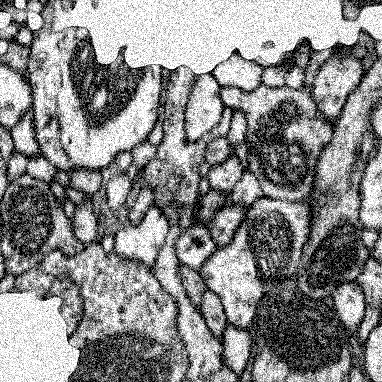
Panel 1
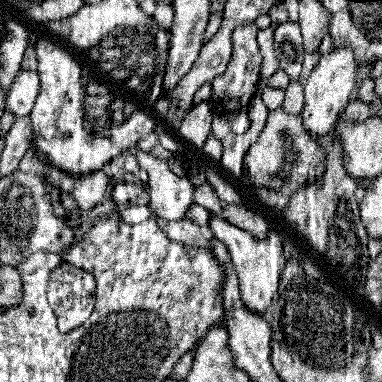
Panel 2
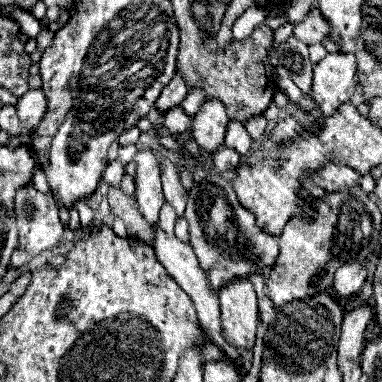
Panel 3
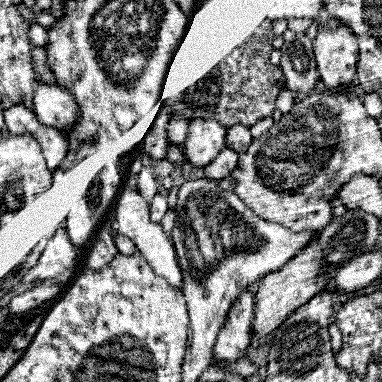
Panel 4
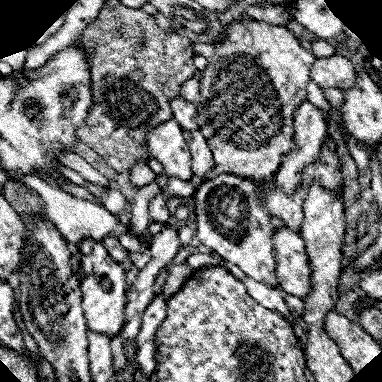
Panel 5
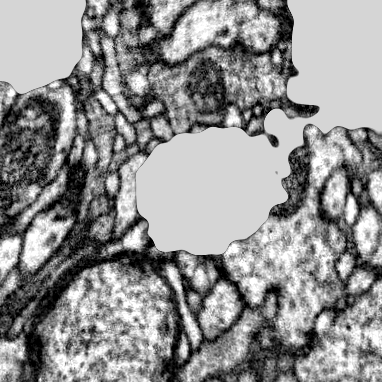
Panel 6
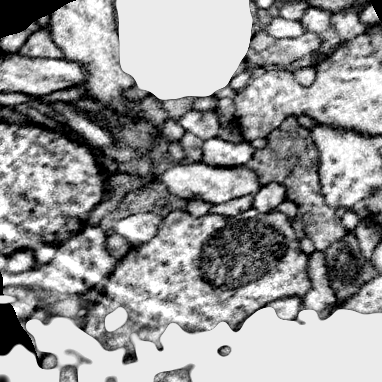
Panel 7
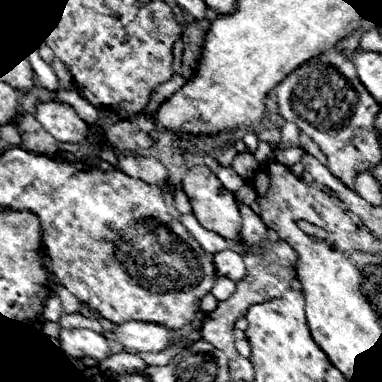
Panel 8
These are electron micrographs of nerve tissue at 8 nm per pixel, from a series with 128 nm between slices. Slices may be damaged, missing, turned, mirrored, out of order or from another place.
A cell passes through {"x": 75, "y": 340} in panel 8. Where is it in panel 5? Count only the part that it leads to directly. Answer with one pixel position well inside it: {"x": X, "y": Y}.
{"x": 367, "y": 117}

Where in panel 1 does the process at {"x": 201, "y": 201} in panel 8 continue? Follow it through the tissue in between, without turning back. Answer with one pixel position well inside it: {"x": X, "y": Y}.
{"x": 204, "y": 111}

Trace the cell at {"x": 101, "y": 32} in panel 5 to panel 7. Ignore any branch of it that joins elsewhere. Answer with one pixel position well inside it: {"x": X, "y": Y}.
{"x": 289, "y": 157}

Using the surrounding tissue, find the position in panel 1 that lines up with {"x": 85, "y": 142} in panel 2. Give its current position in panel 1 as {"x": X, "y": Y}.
{"x": 79, "y": 159}

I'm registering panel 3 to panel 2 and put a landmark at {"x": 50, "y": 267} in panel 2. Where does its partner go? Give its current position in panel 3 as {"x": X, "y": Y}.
{"x": 54, "y": 270}

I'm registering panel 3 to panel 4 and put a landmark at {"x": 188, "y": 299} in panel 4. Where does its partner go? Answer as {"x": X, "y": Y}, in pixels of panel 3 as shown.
{"x": 189, "y": 288}

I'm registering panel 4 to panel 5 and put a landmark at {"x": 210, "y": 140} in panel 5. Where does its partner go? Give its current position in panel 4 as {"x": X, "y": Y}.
{"x": 239, "y": 167}

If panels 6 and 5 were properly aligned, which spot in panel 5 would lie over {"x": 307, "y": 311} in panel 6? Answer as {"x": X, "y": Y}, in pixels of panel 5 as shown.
{"x": 352, "y": 217}

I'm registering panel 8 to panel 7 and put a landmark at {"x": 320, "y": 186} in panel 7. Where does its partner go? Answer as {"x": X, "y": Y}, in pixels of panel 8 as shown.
{"x": 261, "y": 302}

